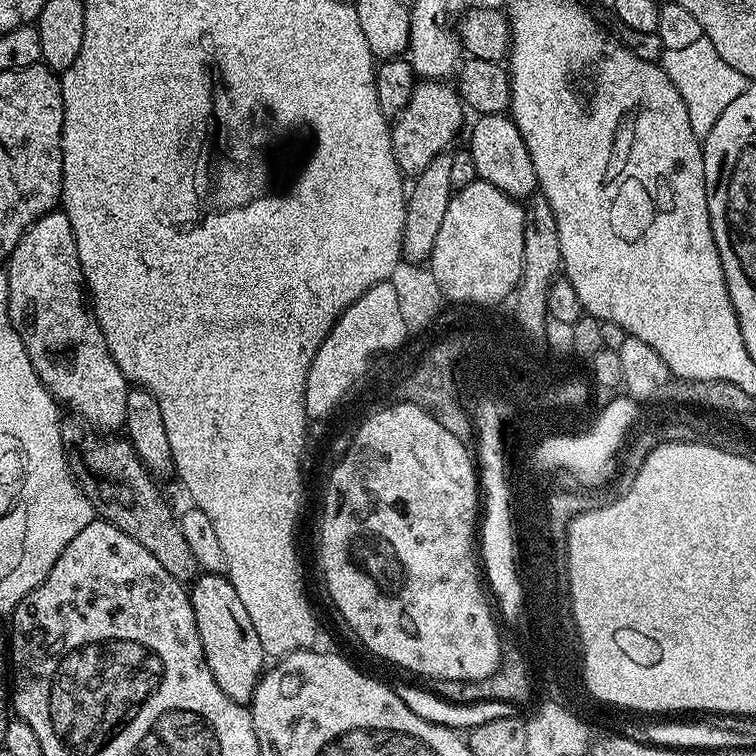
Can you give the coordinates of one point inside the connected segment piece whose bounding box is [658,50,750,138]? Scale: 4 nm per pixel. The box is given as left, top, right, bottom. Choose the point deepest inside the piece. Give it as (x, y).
(708, 85)

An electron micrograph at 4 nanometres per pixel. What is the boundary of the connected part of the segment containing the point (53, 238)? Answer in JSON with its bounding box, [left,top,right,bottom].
[6,210,130,434]

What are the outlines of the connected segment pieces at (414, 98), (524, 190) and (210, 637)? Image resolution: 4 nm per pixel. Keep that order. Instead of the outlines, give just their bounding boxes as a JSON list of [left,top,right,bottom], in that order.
[[391,79,466,174],[466,112,537,202],[190,574,266,705]]

